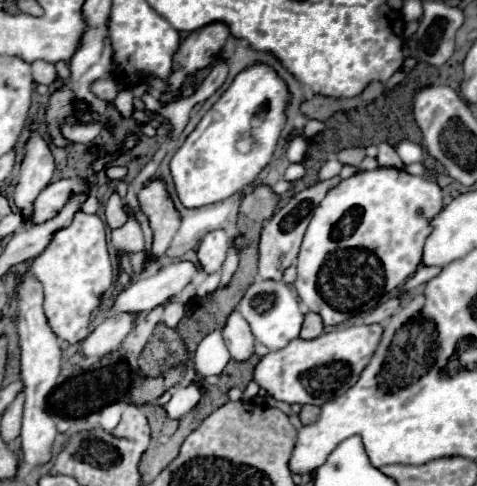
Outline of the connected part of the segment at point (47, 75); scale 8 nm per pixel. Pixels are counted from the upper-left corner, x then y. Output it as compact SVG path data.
M34 61L32 63L32 77L38 85L50 85L58 79L55 65L46 61Z

